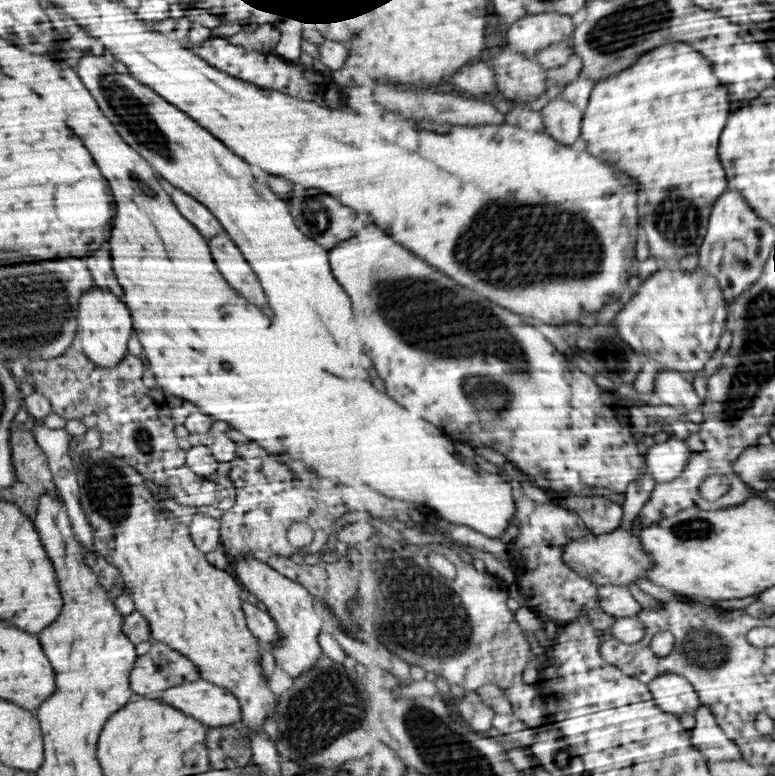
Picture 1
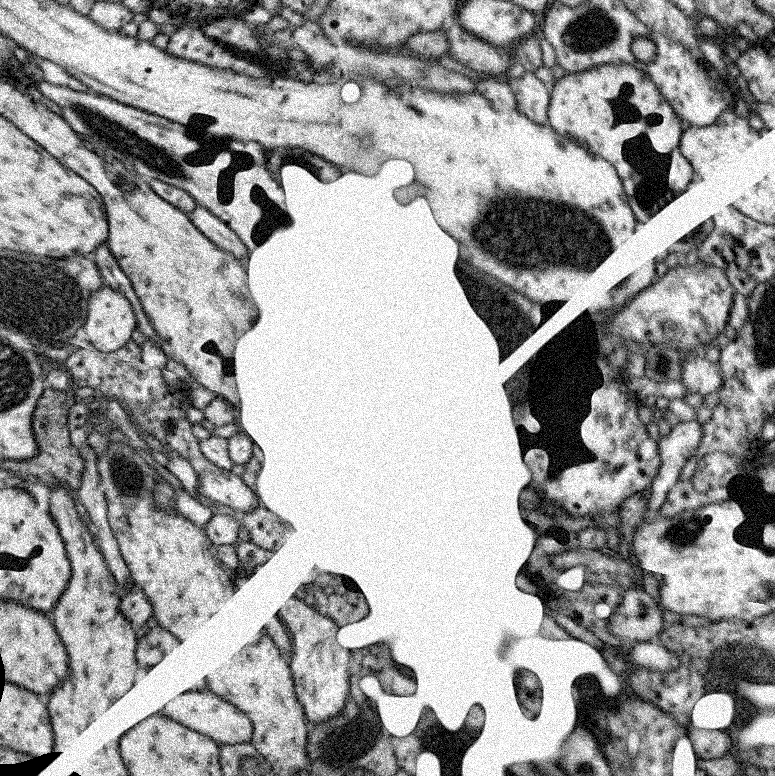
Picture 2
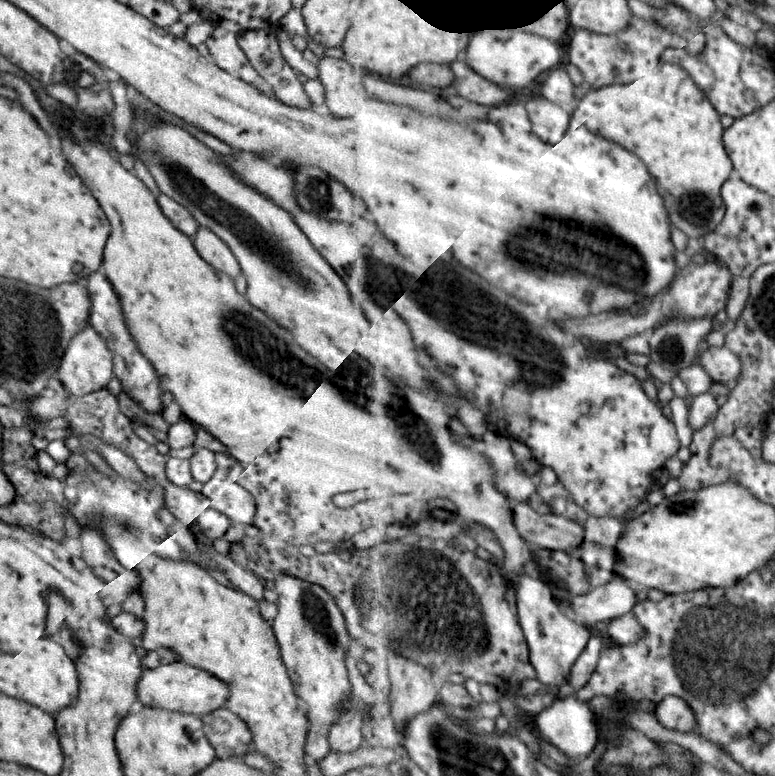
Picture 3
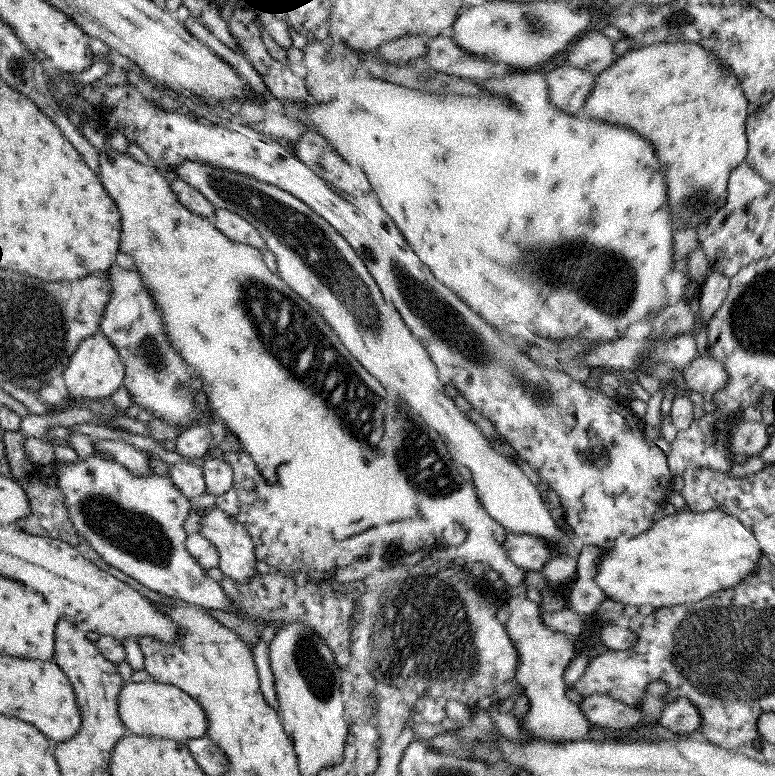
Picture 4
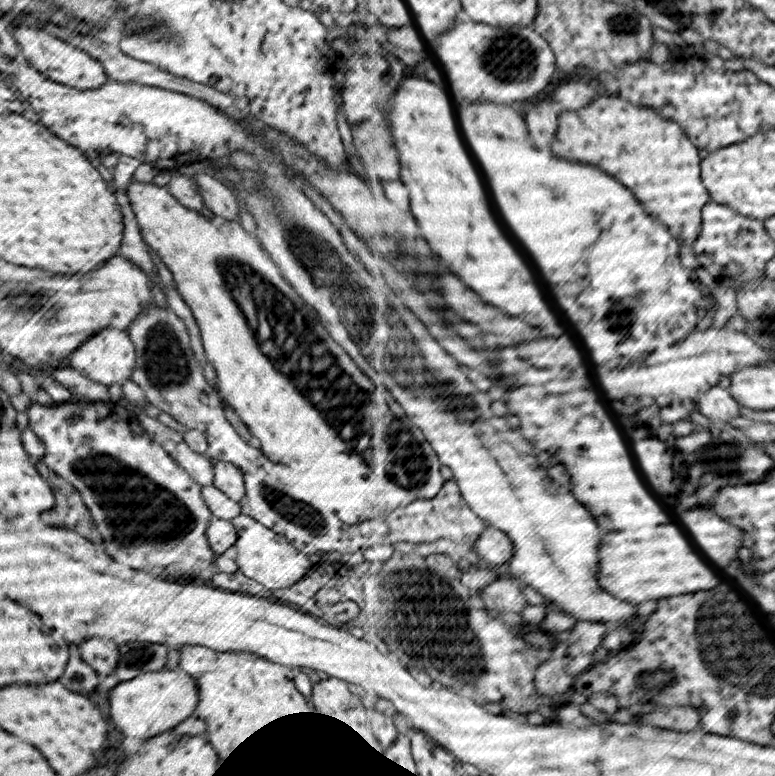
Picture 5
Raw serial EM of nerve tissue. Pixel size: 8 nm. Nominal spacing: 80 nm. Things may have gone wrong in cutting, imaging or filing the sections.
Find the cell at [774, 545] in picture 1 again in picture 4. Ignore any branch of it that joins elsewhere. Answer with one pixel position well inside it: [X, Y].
[689, 555]

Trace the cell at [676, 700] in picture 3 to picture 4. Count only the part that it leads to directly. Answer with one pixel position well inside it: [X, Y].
[681, 714]

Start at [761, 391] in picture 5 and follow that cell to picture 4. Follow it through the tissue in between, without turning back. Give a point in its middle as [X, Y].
[704, 376]

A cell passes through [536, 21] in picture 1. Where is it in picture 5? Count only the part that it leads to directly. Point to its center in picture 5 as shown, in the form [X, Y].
[483, 62]

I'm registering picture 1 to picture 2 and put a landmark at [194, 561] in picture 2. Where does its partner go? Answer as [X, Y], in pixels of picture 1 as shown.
[182, 574]

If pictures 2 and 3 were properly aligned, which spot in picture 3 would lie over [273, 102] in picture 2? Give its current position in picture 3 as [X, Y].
[294, 125]

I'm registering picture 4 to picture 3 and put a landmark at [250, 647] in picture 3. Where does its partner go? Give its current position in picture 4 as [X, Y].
[243, 677]

